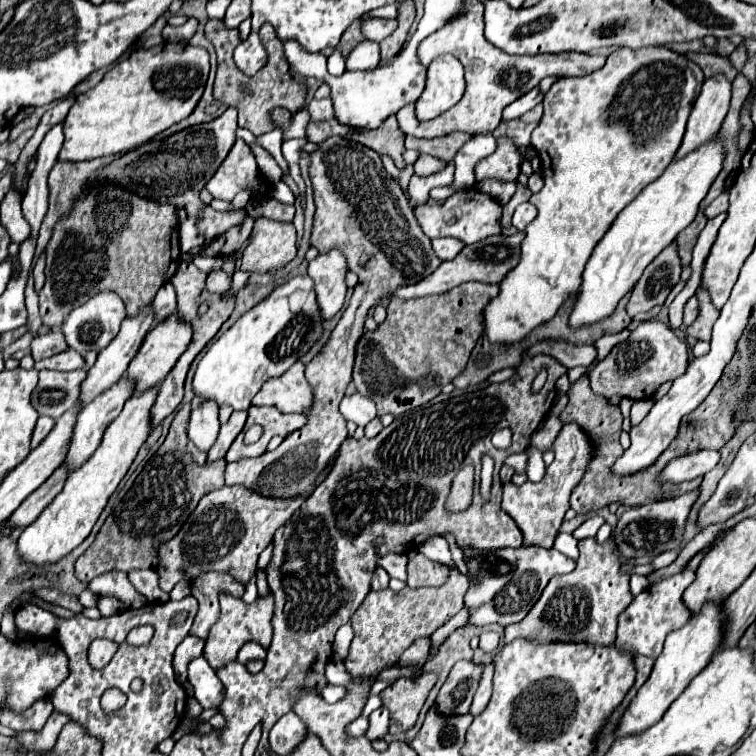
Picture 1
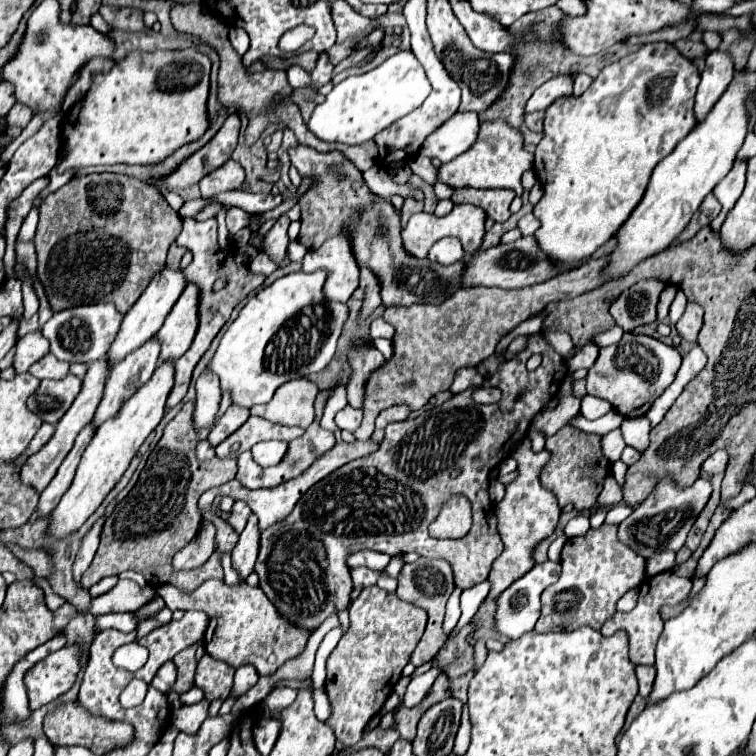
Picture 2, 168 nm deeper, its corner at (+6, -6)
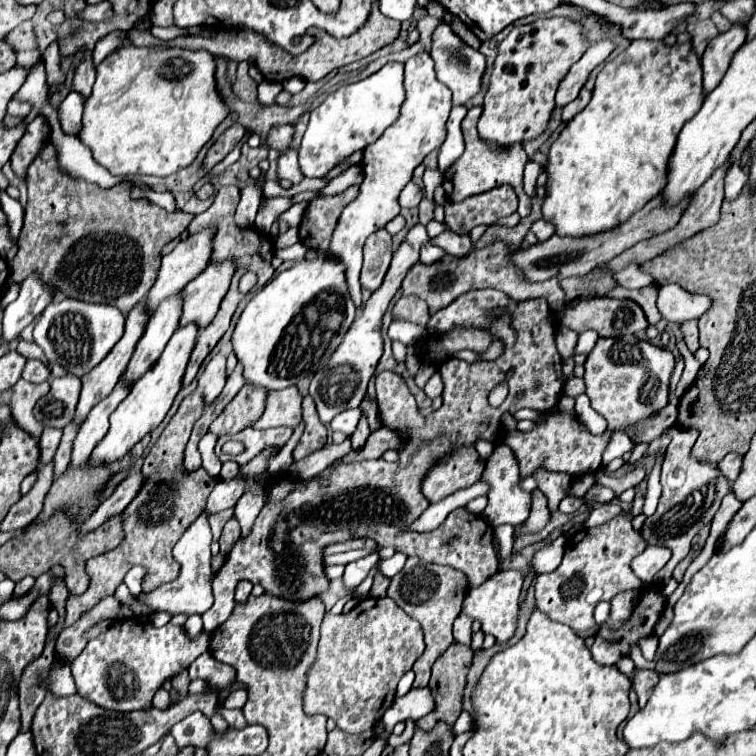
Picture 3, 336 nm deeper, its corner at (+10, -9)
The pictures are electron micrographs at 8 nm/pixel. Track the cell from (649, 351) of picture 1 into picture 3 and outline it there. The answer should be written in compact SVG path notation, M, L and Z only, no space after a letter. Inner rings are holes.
M635 335L597 339L585 361L585 393L591 399L591 407L605 417L609 431L623 429L625 425L633 425L633 421L641 421L667 405L673 367L675 359L671 351L641 341Z

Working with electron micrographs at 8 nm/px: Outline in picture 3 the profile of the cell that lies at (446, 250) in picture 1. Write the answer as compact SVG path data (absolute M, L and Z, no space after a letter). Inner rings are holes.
M425 243L425 245L421 245L421 253L419 253L419 255L421 255L421 257L419 257L419 261L421 261L421 263L425 263L425 265L429 265L429 263L433 263L433 261L441 259L441 255L445 255L445 251L443 251L441 247L437 247L437 245Z

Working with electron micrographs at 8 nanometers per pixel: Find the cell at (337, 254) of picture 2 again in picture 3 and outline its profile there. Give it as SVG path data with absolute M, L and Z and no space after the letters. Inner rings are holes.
M419 53L405 63L405 101L401 105L399 119L385 129L385 133L363 151L363 171L365 181L359 185L359 195L351 201L337 223L337 229L331 239L331 247L327 251L309 251L307 259L319 255L331 255L345 263L347 267L347 285L351 289L351 297L355 305L362 303L362 286L359 280L361 261L363 261L363 245L365 239L375 233L377 229L385 227L391 219L399 215L397 197L401 189L411 181L413 171L423 159L433 151L439 149L447 137L447 117L451 111L451 93L441 85L435 77L433 59L429 53Z

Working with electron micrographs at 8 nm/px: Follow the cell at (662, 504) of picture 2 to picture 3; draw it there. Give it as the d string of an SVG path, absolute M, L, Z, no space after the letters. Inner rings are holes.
M669 427L665 433L671 435L671 443L665 453L663 469L661 469L661 485L663 485L663 495L661 503L655 511L653 517L647 517L641 535L649 545L665 545L673 551L673 567L681 559L687 557L691 539L697 535L697 531L711 523L721 499L731 493L731 483L727 477L721 475L717 465L707 465L699 463L695 457L691 457L691 447L699 437L697 429L679 429L679 427Z

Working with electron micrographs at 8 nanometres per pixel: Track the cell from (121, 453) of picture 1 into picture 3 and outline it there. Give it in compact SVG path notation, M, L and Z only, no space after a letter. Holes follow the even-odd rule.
M187 323L185 327L179 327L173 333L173 337L169 339L169 343L167 343L165 351L161 353L161 357L157 359L157 363L141 379L135 381L127 399L113 411L111 427L109 427L107 435L103 437L103 441L93 449L91 461L97 461L97 463L109 461L111 463L111 461L121 459L141 437L151 433L165 419L167 411L173 405L175 395L181 389L185 367L187 367L193 347L195 347L195 341L197 341L197 331L199 331L199 327L195 323Z

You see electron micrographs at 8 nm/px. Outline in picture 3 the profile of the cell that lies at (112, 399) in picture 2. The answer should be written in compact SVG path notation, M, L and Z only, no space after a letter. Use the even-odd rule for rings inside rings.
M181 293L161 301L157 311L149 319L147 329L145 329L141 341L137 343L137 349L127 365L127 371L125 371L127 379L137 381L137 377L141 377L141 373L145 373L151 365L155 365L155 361L163 353L167 341L177 331L181 313L183 313Z

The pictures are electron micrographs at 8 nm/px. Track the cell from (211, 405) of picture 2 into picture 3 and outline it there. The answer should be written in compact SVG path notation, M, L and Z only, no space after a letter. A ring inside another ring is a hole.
M217 353L211 357L211 361L205 365L203 375L199 377L199 385L201 385L203 395L205 395L205 405L213 403L219 397L219 393L225 387L225 381L227 381L225 357L221 353Z

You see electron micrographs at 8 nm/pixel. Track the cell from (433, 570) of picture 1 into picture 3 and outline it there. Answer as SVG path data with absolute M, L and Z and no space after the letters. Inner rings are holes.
M407 557L405 567L389 581L387 597L391 597L411 619L419 621L425 633L425 651L413 665L415 671L413 687L427 687L435 659L453 643L451 627L463 609L463 601L467 593L469 593L469 585L465 573L445 565L423 563L419 557Z

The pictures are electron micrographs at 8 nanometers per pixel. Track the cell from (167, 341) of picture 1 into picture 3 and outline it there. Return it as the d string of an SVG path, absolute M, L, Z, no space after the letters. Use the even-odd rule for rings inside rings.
M229 259L213 261L207 265L203 273L199 273L193 281L189 281L183 289L185 301L183 301L181 325L187 325L189 321L197 321L199 327L209 325L223 297L229 291L235 271L237 271L235 261Z

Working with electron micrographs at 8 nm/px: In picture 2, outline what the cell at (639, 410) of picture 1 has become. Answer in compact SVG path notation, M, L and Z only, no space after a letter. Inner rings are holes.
M647 416L625 418L621 424L621 432L623 432L623 438L629 446L635 446L637 450L645 450L649 446L651 424L649 424Z

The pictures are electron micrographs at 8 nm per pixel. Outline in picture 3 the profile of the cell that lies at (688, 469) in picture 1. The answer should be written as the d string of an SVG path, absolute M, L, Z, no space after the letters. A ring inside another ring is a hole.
M729 453L729 455L725 457L725 461L719 463L719 469L721 469L721 473L725 473L725 477L737 479L739 473L741 473L741 463L743 463L743 455Z

